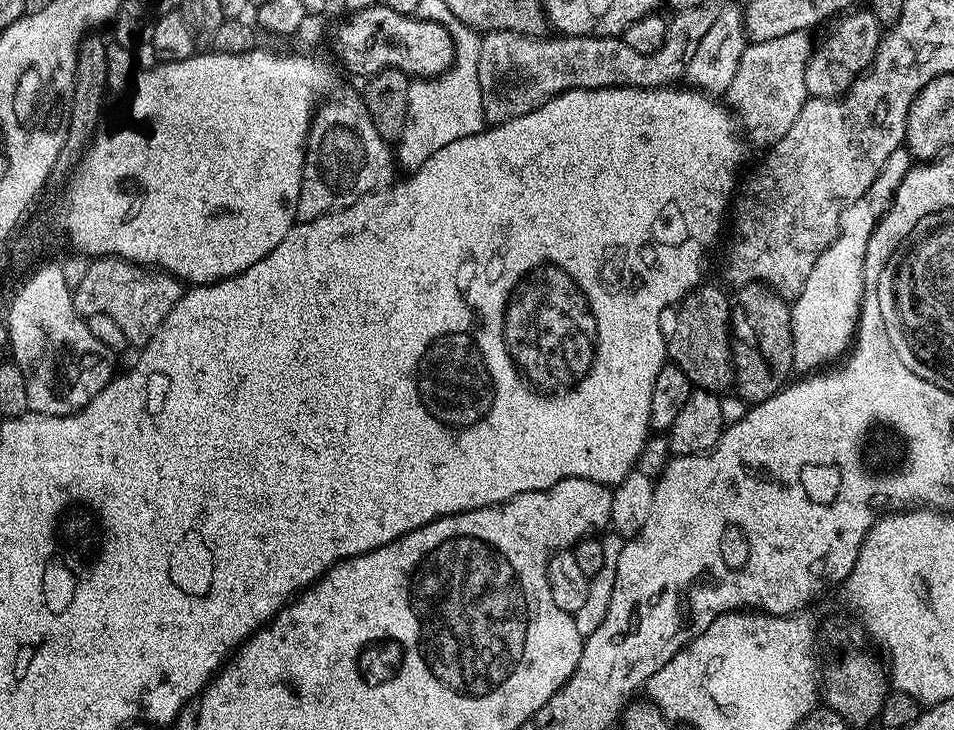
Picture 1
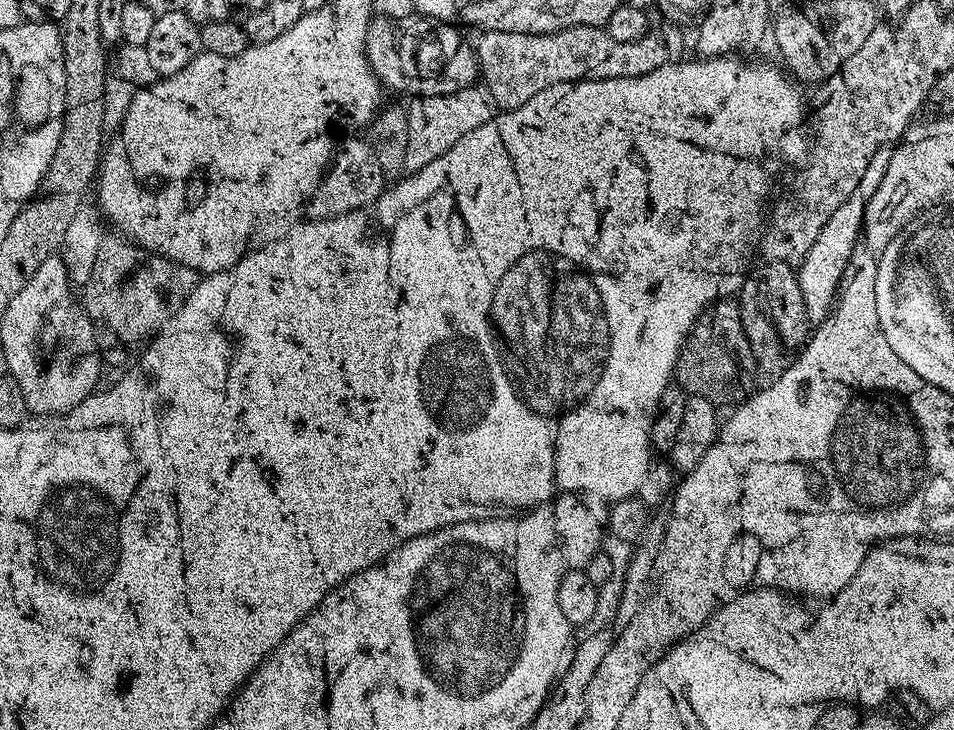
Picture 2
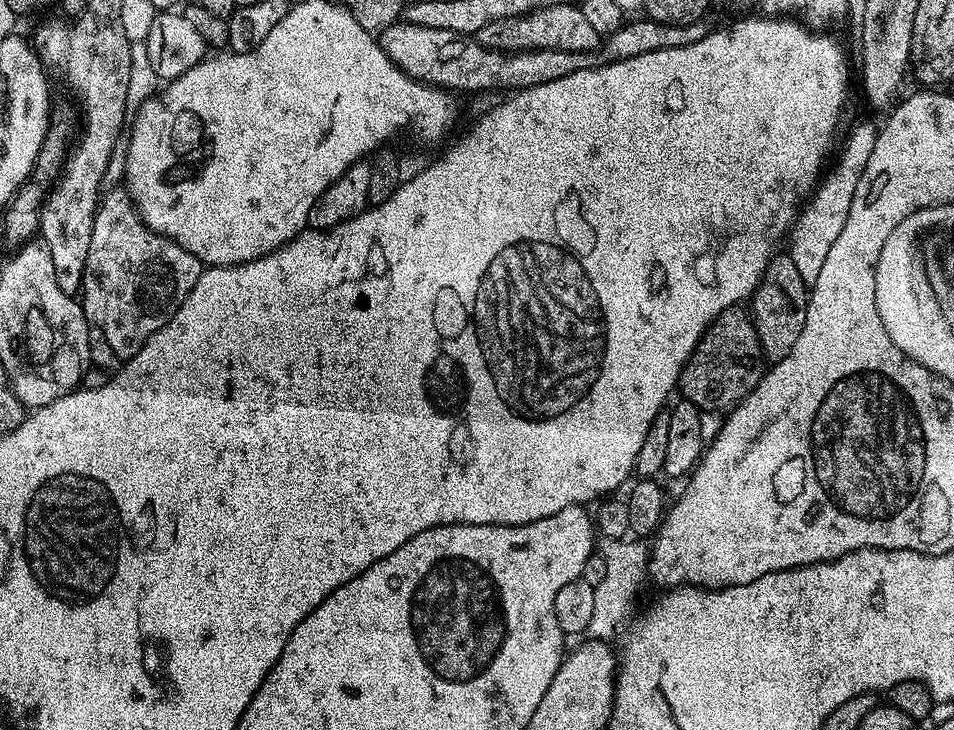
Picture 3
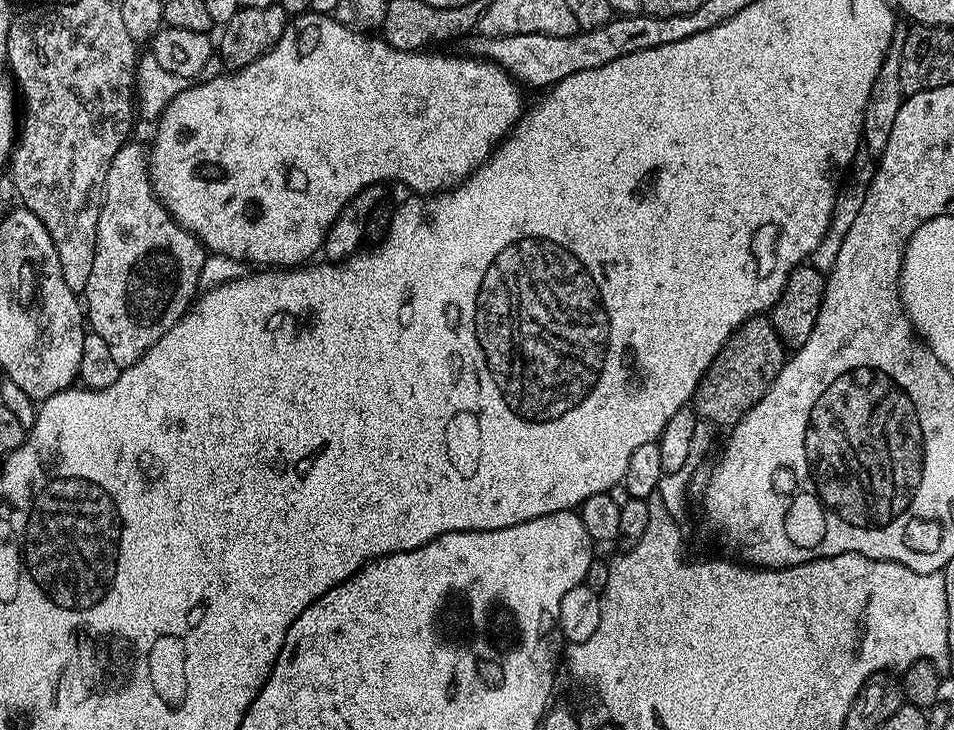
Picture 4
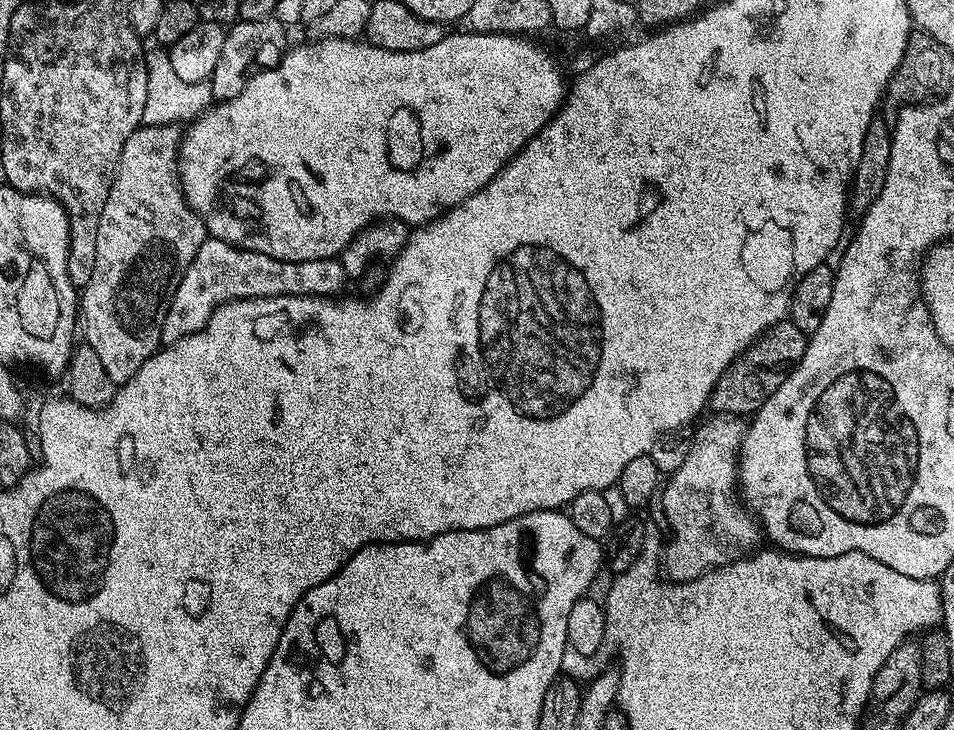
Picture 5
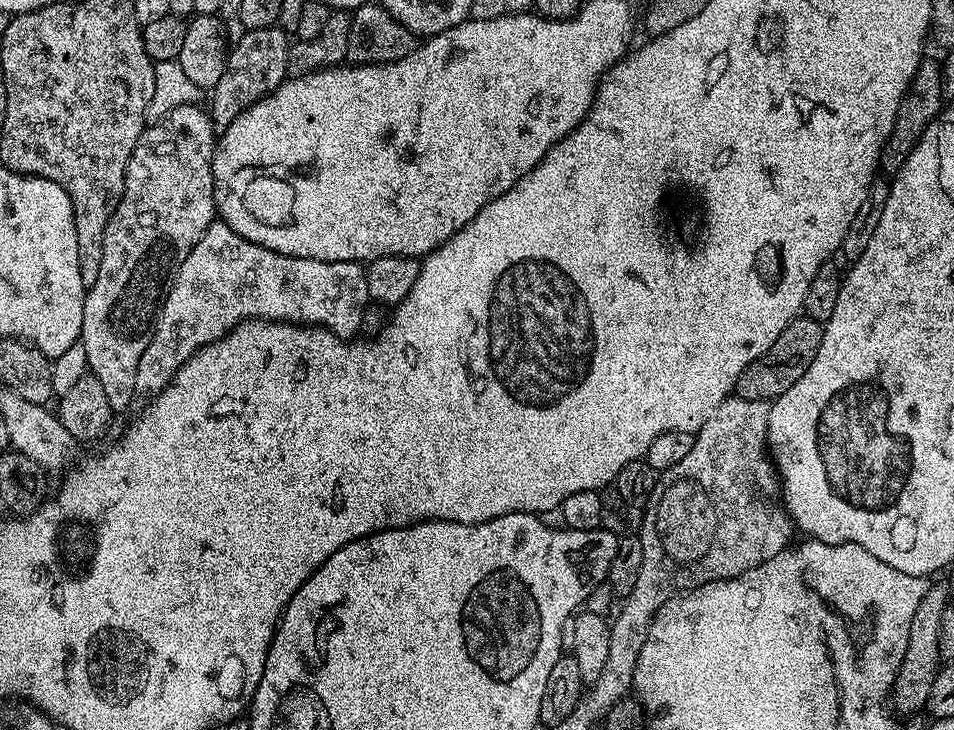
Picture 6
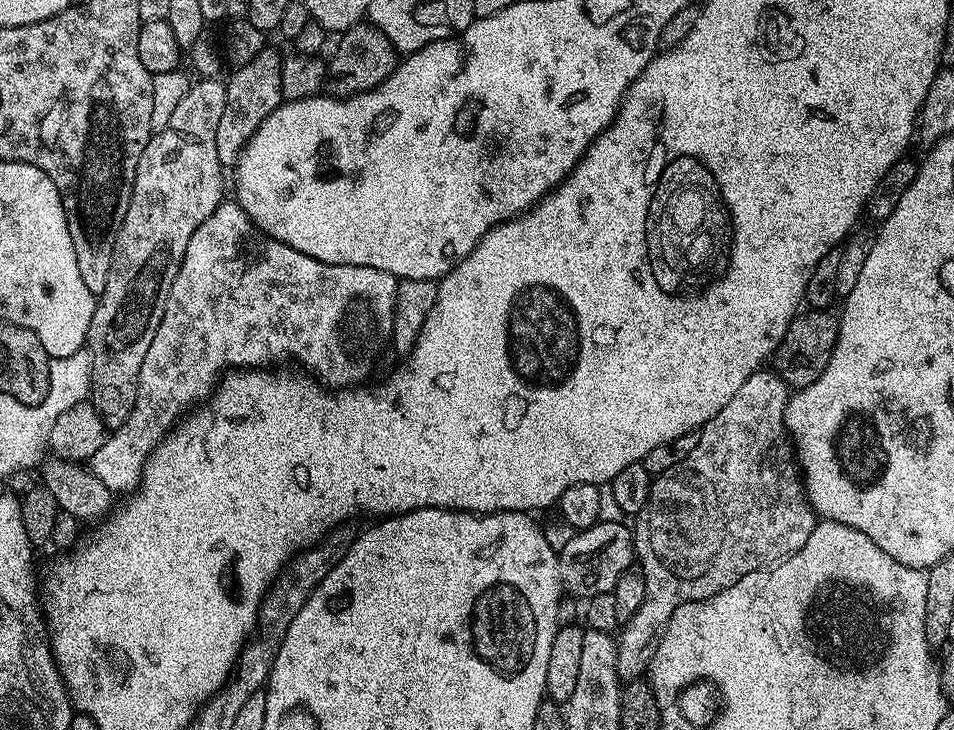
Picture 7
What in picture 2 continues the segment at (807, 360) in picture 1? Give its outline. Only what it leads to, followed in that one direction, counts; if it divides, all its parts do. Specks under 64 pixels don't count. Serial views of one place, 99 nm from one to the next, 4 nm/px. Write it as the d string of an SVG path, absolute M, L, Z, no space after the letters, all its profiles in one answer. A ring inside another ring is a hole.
M884 150L872 155L872 161L869 162L866 174L860 180L856 192L850 194L850 198L846 198L826 218L826 224L820 228L818 238L814 238L814 244L810 246L810 250L798 265L796 277L802 290L802 302L806 302L806 314L809 321L819 322L831 311L836 293L840 288L840 277L844 275L844 267L848 264L850 254L856 245L856 239L860 236L860 227L864 224L864 207L868 205L868 199L880 185L888 158L889 153Z

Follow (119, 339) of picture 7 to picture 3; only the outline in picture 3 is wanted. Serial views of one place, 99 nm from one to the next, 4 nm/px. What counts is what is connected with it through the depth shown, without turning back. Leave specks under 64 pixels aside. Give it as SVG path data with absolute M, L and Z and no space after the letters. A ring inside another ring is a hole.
M109 187L101 195L94 214L94 230L90 230L90 254L86 254L86 270L82 285L82 307L89 325L102 334L106 334L106 342L114 349L114 354L121 361L130 359L153 334L186 302L186 294L194 290L194 282L198 282L202 265L190 250L182 250L178 242L150 230L144 219L136 213L136 205L128 197L123 187Z

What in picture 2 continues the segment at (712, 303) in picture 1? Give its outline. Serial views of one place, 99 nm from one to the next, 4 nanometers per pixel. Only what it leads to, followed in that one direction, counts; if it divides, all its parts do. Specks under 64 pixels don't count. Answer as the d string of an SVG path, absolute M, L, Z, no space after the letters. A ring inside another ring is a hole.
M725 298L709 304L694 322L676 359L674 380L688 396L706 398L717 406L735 406L748 399L758 373L758 361L742 326L740 305Z

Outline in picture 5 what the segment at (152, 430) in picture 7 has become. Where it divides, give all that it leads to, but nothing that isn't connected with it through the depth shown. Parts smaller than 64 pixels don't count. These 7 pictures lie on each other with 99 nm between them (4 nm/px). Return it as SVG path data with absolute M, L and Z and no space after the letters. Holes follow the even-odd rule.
M207 239L202 242L194 262L186 270L178 290L170 302L166 322L162 326L161 341L165 345L186 338L206 322L223 304L231 300L266 298L267 296L330 296L335 297L346 285L346 277L339 259L315 260L314 262L282 262L270 258L270 254L258 254L230 246L230 242Z

